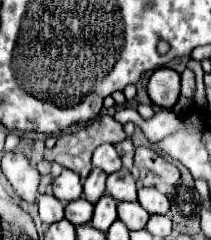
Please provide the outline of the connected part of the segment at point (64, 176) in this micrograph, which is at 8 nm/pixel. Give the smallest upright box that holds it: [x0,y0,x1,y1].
[53,170,83,204]

